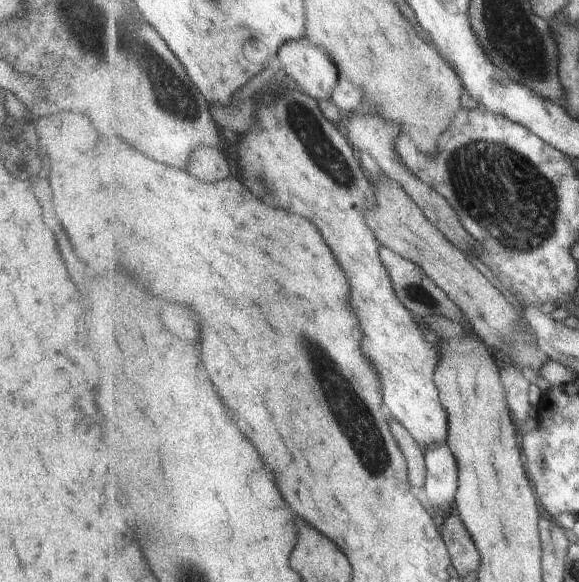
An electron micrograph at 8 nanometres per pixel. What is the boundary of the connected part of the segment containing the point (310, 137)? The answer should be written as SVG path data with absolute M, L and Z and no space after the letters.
M291 90L277 106L259 110L261 120L255 128L265 130L240 138L247 184L267 204L309 216L325 232L353 282L353 300L367 334L365 350L383 374L385 404L421 446L447 444L449 412L443 408L435 384L441 352L425 338L423 328L393 288L381 258L381 242L367 222L367 210L377 202L375 188L361 168L344 127L335 126L318 101L305 91Z

